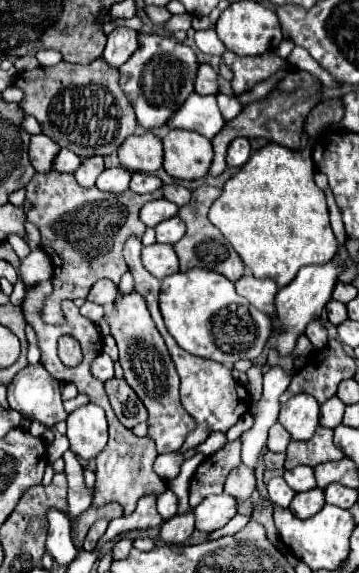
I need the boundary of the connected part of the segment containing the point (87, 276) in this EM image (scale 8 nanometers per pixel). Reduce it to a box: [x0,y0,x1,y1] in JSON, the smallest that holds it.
[25,170,163,300]

